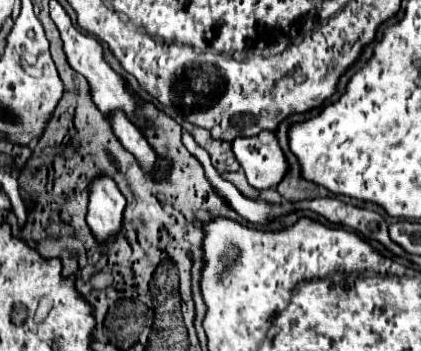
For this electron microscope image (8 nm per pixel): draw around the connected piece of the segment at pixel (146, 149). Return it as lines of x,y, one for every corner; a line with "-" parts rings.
114,112
108,120
114,128
114,134
122,142
122,146
138,160
142,170
150,170
150,166
154,166
154,158
158,158
158,156
152,150
152,146
148,144
146,136
122,112

